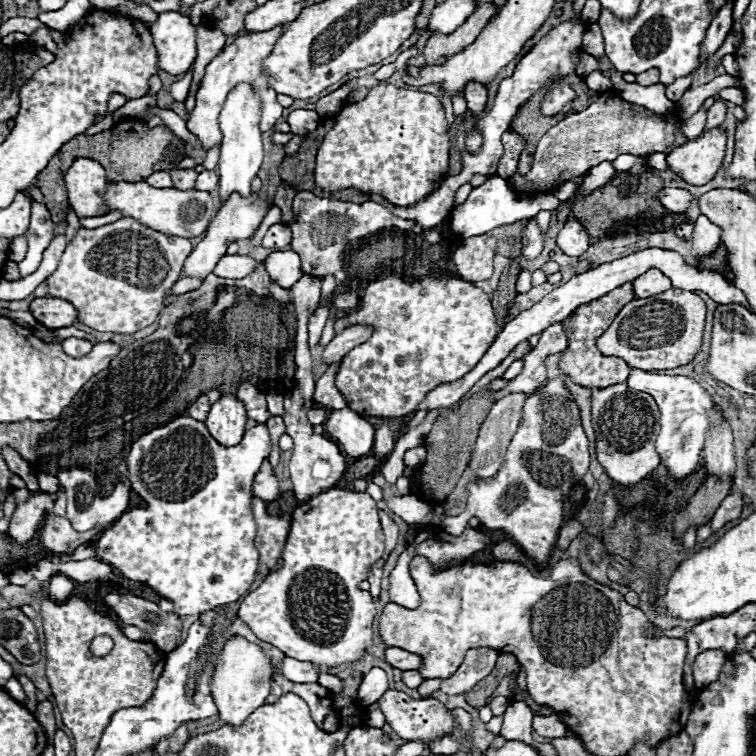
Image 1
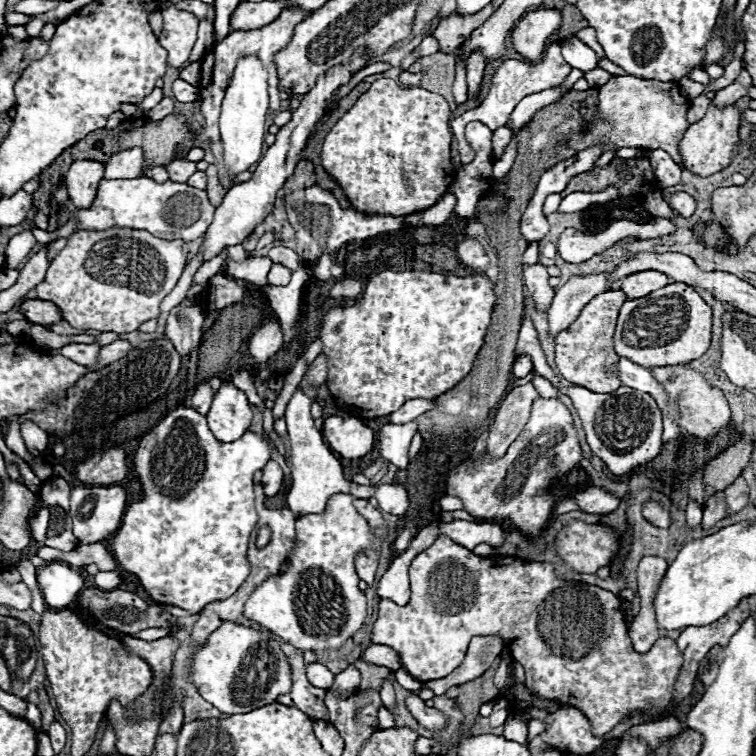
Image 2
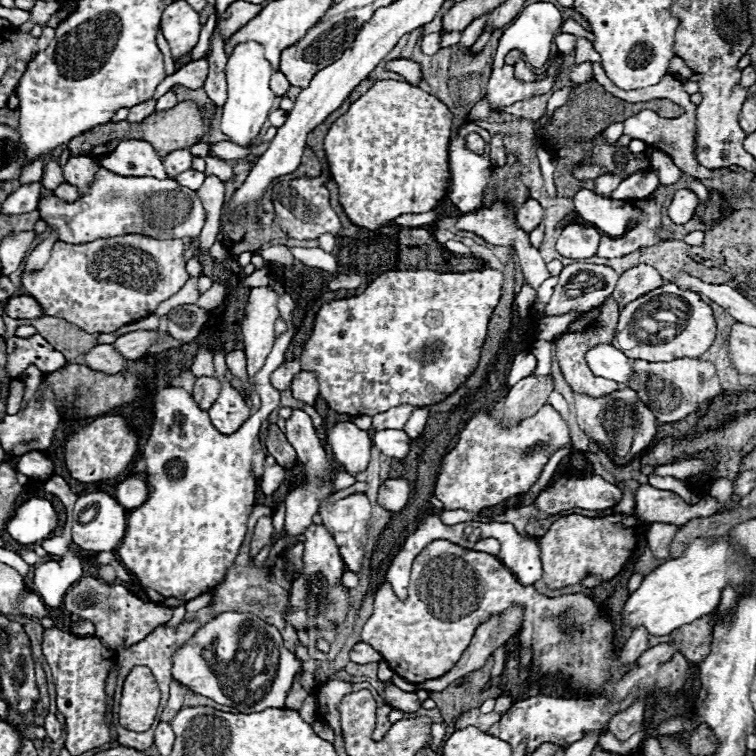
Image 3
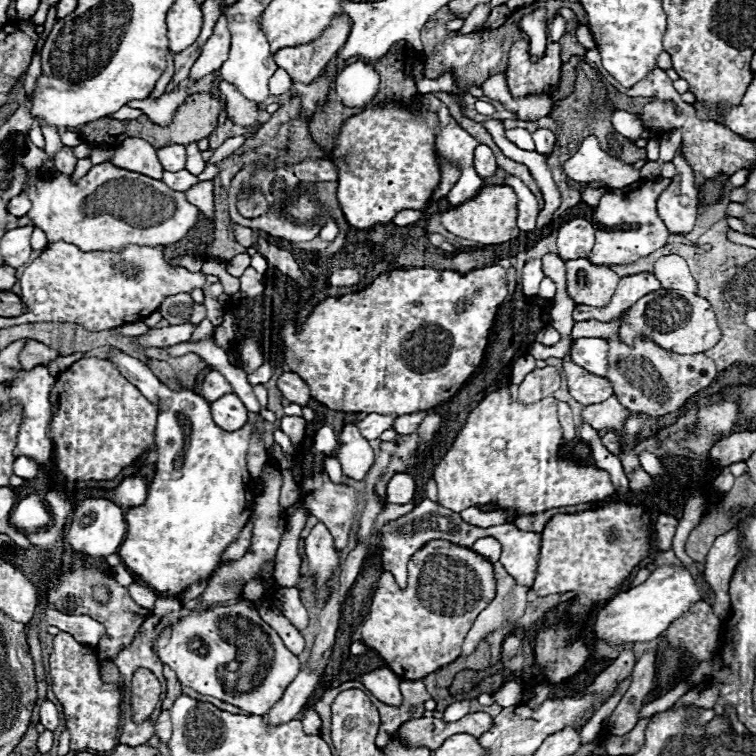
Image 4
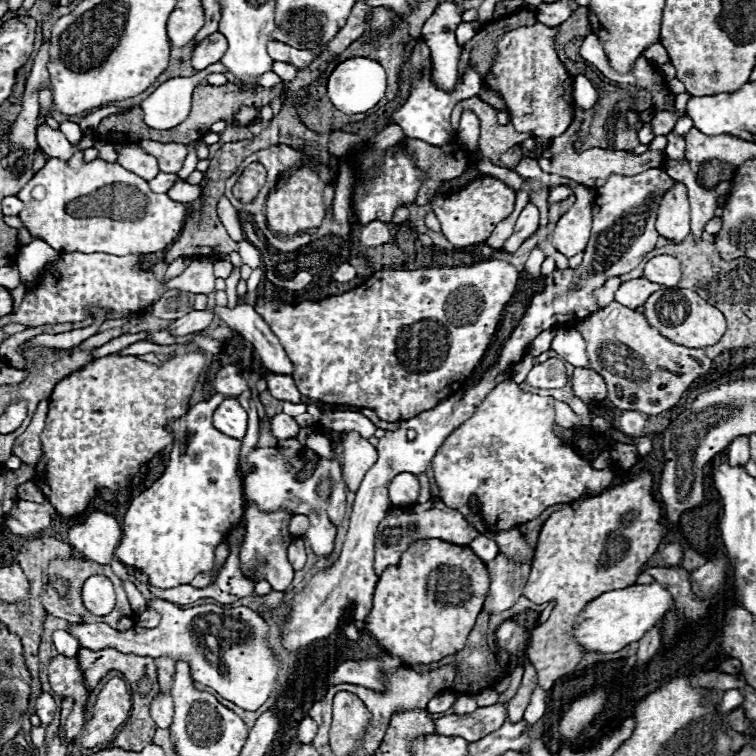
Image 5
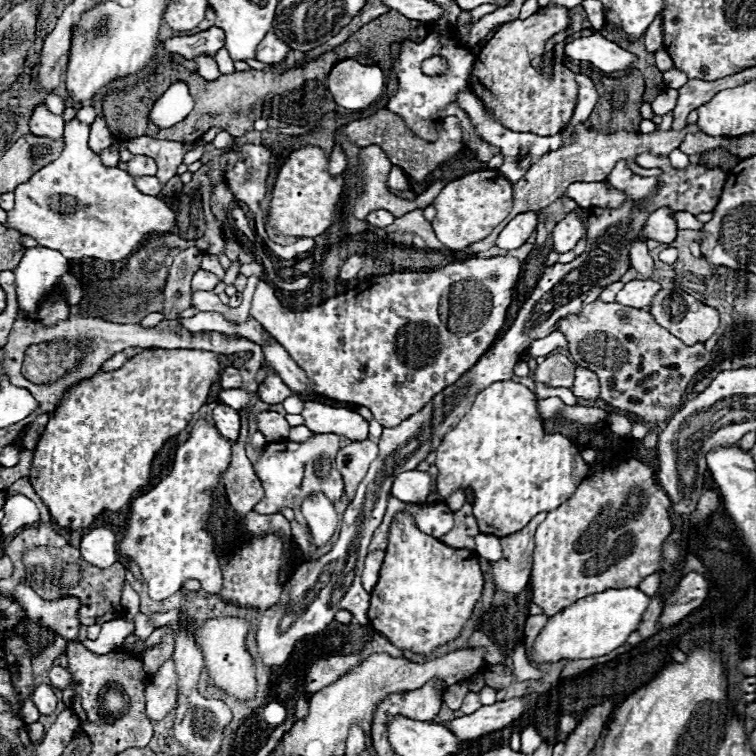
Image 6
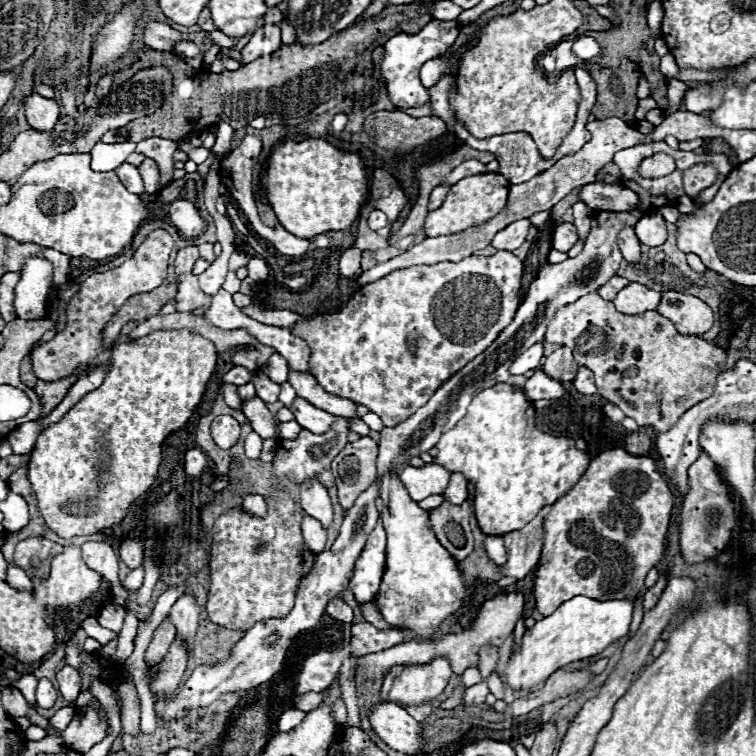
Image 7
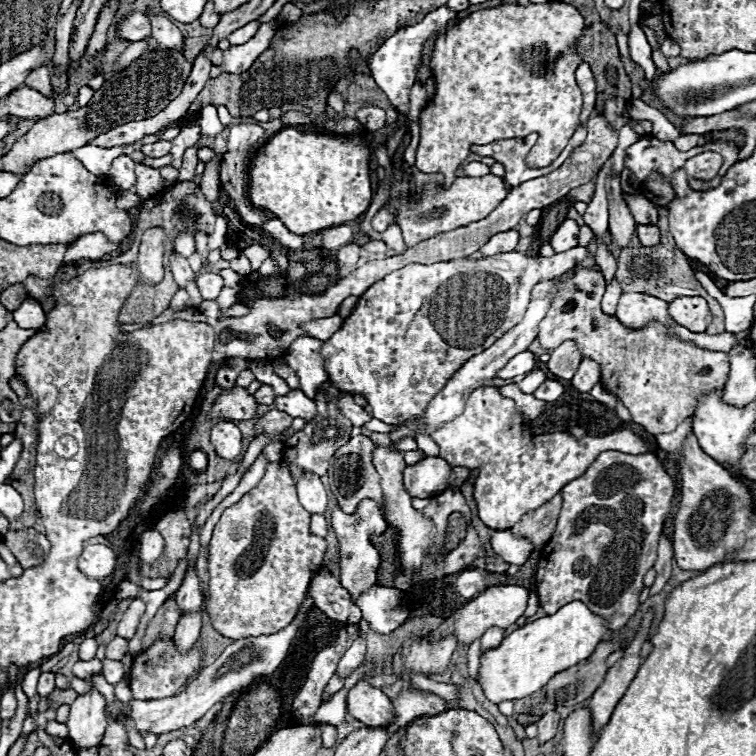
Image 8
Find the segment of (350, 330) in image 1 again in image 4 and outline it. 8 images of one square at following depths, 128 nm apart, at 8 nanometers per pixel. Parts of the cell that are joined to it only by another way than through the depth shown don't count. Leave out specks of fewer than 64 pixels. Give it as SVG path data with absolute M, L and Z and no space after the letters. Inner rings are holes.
M284 372L278 378L278 388L290 402L298 402L300 406L306 406L310 400L310 388L308 384L294 372Z

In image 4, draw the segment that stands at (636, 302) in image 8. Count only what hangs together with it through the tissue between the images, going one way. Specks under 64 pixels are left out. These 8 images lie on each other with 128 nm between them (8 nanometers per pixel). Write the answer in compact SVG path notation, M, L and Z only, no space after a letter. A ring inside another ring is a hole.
M638 272L632 276L624 276L618 282L616 294L610 298L610 302L602 308L594 306L576 306L572 312L574 322L586 322L586 320L600 320L600 322L610 322L620 318L622 312L626 312L636 300L642 296L654 292L660 288L660 282L654 274L650 272Z

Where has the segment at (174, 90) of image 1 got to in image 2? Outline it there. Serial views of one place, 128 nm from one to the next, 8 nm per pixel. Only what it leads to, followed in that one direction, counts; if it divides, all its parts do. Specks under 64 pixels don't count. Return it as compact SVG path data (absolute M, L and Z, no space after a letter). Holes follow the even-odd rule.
M200 22L200 30L198 30L198 40L196 40L196 44L194 44L194 50L192 50L192 54L190 54L190 64L192 62L198 62L202 56L204 56L204 52L212 46L212 30L214 30L214 26L210 24L210 22Z

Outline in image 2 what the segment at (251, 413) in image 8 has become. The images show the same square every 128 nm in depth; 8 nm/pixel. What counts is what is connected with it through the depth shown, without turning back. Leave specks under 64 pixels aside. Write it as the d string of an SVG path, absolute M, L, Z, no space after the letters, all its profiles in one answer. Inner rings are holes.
M300 386L292 394L288 406L286 406L286 424L288 424L288 438L292 442L292 454L290 454L290 470L292 470L292 486L288 492L288 508L300 518L302 514L318 514L324 510L326 500L336 494L336 492L350 492L358 498L372 498L374 496L374 486L372 488L362 488L358 484L350 484L344 480L342 474L342 464L330 450L330 446L324 442L320 430L316 430L314 420L310 416L310 406L314 398L310 398Z

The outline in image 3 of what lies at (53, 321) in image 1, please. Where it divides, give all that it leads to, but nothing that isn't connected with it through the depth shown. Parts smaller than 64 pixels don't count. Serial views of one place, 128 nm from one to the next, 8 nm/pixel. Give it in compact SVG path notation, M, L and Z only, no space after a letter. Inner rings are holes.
M14 296L6 302L6 314L10 318L42 318L42 306L30 296Z

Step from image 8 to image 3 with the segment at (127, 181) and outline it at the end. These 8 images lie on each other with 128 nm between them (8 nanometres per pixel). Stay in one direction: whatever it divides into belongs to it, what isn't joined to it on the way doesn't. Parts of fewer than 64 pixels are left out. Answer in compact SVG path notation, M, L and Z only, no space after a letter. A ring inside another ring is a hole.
M186 170L186 172L182 172L182 174L176 178L176 182L178 182L180 186L186 186L186 188L190 188L190 190L198 190L198 188L202 186L204 178L206 178L206 174L204 174L204 172Z

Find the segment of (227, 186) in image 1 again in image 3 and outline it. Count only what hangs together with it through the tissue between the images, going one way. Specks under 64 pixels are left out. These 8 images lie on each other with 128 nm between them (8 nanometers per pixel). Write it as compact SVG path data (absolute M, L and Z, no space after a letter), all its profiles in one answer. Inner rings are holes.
M244 42L234 48L234 52L228 58L226 64L226 80L228 80L228 98L222 110L222 120L220 120L220 130L230 138L230 142L250 148L254 146L262 124L266 122L272 102L276 94L270 90L270 76L274 74L270 62L264 58L262 46L258 42Z

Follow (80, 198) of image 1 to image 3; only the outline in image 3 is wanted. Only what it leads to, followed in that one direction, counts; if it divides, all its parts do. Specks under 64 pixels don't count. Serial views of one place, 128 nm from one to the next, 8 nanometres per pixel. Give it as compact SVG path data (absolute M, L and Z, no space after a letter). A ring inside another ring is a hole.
M74 156L66 160L62 170L64 170L64 180L76 186L80 194L86 194L90 184L94 182L96 172L100 170L100 164L88 156Z

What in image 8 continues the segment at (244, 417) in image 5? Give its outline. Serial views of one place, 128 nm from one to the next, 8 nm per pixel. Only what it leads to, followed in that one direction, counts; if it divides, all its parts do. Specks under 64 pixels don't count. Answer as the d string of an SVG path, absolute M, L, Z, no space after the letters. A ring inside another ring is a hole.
M218 420L212 426L210 436L212 436L212 444L214 444L218 456L222 456L226 460L234 460L240 454L242 434L232 420Z

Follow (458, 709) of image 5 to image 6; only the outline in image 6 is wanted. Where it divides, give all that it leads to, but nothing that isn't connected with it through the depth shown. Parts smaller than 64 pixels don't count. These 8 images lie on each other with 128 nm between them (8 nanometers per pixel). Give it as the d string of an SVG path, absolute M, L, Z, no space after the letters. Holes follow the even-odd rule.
M468 692L466 694L466 698L464 698L464 702L462 702L462 712L464 714L472 714L472 712L476 712L478 708L480 708L482 704L480 704L480 696L476 694L476 692Z

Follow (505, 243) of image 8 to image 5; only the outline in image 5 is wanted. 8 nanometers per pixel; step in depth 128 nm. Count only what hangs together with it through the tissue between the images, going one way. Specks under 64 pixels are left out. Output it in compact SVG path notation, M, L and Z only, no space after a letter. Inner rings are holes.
M528 202L524 206L524 210L520 212L518 220L516 220L514 234L504 242L504 250L510 252L510 254L516 252L520 248L520 244L538 230L539 220L540 214L538 208L532 202Z

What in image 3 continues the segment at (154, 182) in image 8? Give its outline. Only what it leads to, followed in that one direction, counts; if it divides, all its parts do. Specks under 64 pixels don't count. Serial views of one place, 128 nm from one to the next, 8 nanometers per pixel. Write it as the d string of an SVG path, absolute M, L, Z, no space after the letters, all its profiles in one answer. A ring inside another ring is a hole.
M142 140L120 142L114 152L100 160L100 166L118 176L154 176L160 180L168 178L154 148Z

